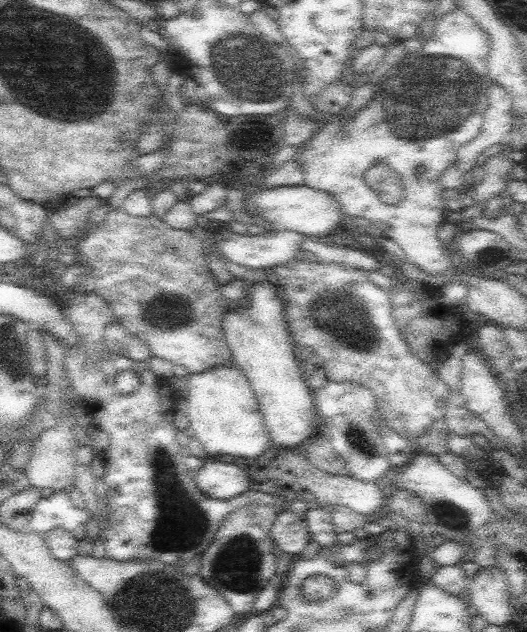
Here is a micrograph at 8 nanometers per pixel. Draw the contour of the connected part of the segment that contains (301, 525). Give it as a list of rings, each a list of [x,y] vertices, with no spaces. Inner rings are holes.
[[[290,509],[279,513],[271,527],[271,538],[276,548],[292,556],[305,551],[312,537],[311,520],[301,518]]]

